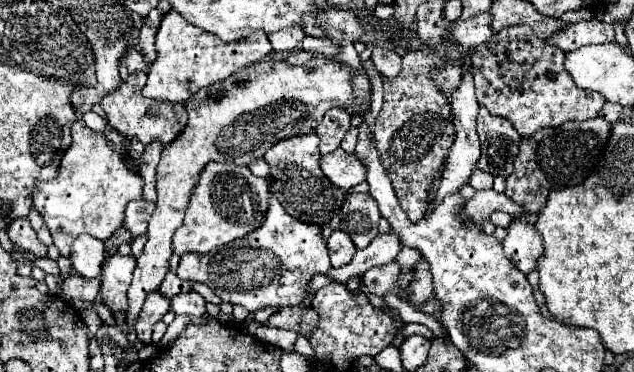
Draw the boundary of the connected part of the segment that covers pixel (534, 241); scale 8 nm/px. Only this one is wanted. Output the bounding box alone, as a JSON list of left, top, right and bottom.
[504,221,544,275]

